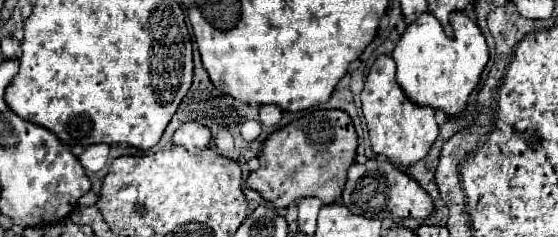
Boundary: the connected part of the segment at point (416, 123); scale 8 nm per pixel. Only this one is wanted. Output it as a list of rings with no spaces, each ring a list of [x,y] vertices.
[[[383,55],[375,61],[361,91],[361,101],[371,149],[375,155],[385,155],[391,163],[401,167],[409,167],[425,159],[439,135],[439,125],[429,107],[415,107],[413,103],[409,103],[399,83],[395,81],[395,61],[391,57]]]

